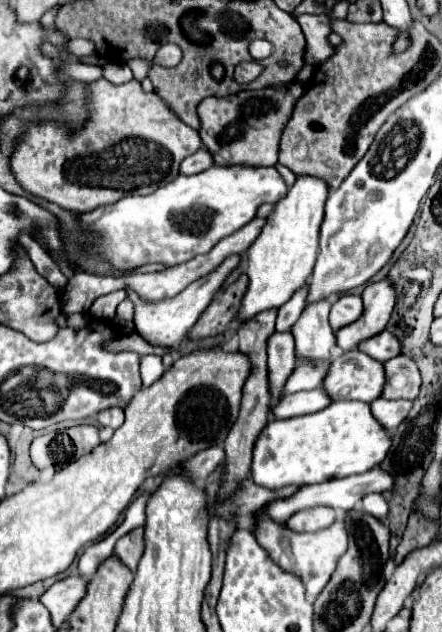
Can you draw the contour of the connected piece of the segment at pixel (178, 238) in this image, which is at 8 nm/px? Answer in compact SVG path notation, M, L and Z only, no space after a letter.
M212 166L212 168L208 168L208 170L204 170L204 172L200 172L200 174L194 174L194 176L176 176L172 182L168 182L166 186L160 186L156 192L152 192L152 194L148 194L148 196L140 196L140 194L132 194L132 196L124 196L124 200L118 200L116 204L108 204L108 206L98 206L98 208L94 208L92 212L80 212L78 214L78 224L80 224L80 228L76 230L78 234L84 234L84 236L90 236L92 240L90 242L78 242L78 248L84 252L84 254L100 254L112 268L116 268L116 270L130 270L130 268L138 268L138 266L142 266L142 264L150 264L150 262L158 262L158 264L164 264L164 266L174 266L174 264L182 264L182 262L186 262L186 260L190 260L190 258L194 258L194 256L198 256L198 254L208 254L224 236L230 236L232 232L236 232L236 230L240 230L244 224L248 224L252 218L254 218L254 214L256 214L256 210L258 210L258 206L260 204L264 204L264 202L276 202L276 200L280 200L284 194L286 194L286 190L288 190L288 186L284 184L284 180L282 180L282 176L276 172L276 168L250 168L250 166Z

